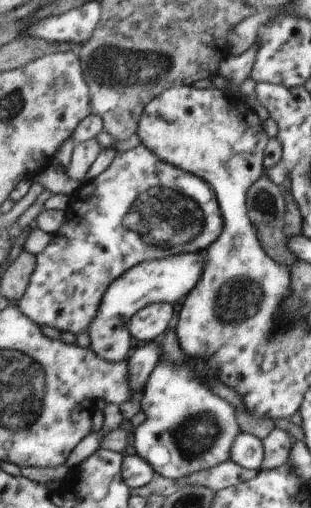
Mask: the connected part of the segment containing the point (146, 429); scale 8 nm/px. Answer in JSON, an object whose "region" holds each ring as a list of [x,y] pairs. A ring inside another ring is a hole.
{"region":[[[160,357],[157,367],[151,371],[142,391],[141,402],[141,409],[147,415],[147,419],[136,427],[133,445],[135,453],[147,460],[157,474],[172,480],[183,479],[193,473],[207,471],[230,459],[231,445],[235,441],[235,435],[240,433],[239,423],[235,417],[236,411],[227,399],[221,399],[211,391],[211,387],[207,385],[209,379],[209,369],[201,359],[197,359],[195,363],[185,361],[181,365],[171,365]]]}

